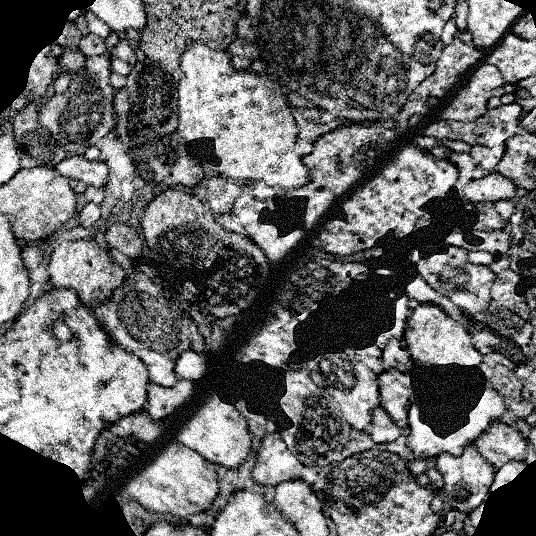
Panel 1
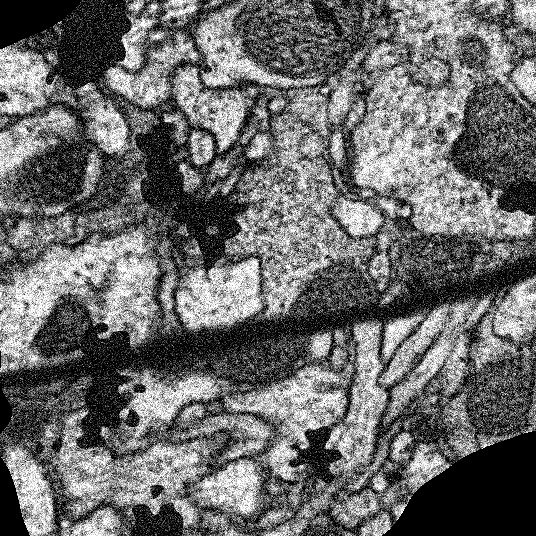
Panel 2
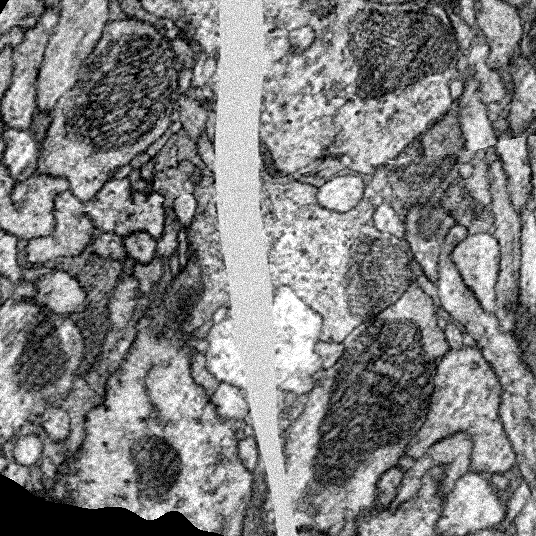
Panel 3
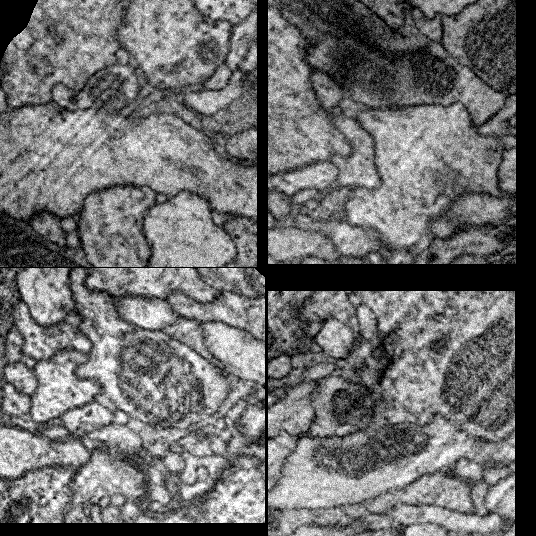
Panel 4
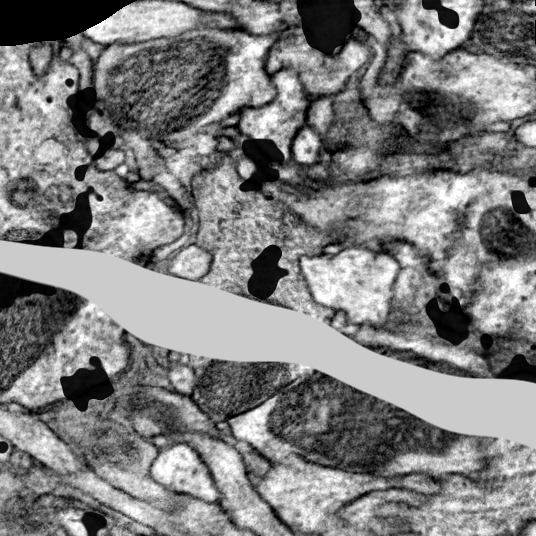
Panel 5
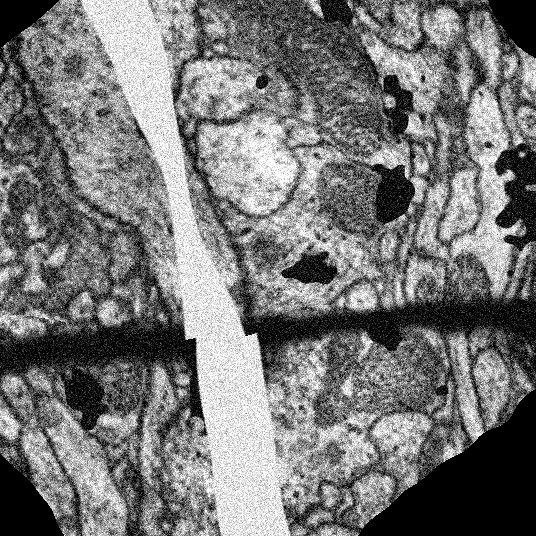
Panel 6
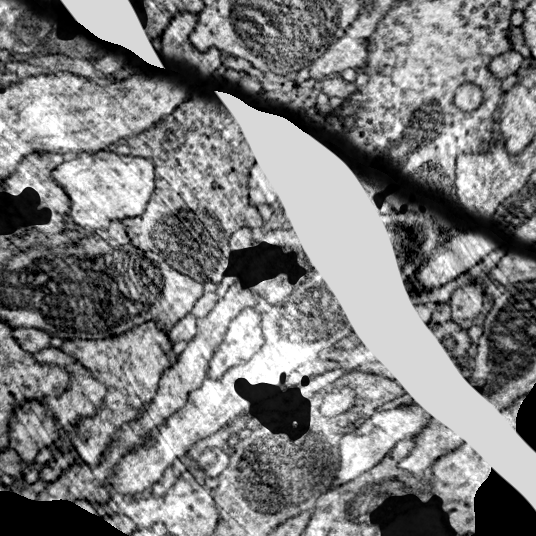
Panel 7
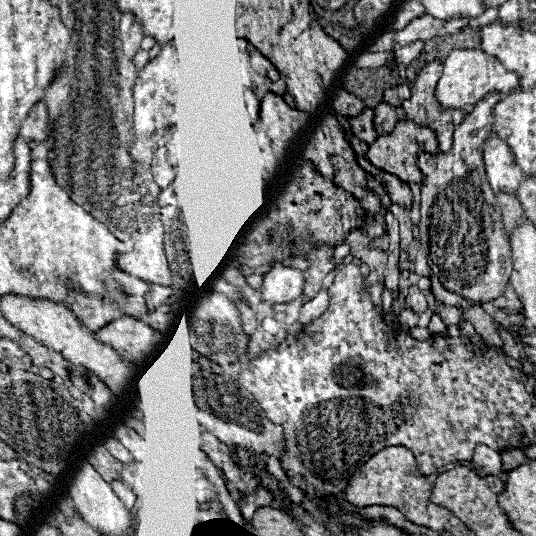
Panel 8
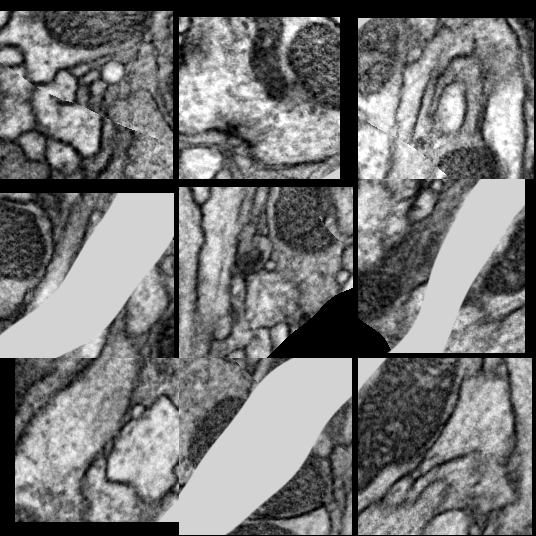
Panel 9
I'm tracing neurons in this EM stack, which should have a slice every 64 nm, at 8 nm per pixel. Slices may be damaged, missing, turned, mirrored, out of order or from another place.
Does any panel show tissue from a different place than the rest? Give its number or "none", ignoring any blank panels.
1

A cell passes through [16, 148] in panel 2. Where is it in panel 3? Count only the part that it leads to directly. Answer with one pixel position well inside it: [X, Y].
[27, 358]

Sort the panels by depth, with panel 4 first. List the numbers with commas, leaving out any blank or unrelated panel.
4, 8, 6, 7, 9, 5, 3, 2

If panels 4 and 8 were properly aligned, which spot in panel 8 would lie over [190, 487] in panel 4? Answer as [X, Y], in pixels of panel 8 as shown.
[407, 323]

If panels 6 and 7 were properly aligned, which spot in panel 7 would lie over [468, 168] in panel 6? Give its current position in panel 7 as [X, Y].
[216, 373]

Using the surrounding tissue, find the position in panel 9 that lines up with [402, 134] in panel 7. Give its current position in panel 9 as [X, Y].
[258, 27]

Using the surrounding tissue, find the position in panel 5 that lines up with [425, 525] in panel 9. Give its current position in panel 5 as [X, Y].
[415, 534]

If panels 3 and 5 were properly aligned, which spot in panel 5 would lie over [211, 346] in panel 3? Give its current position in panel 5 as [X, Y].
[367, 250]

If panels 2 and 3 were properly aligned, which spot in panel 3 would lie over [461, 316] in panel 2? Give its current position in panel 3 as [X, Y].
[528, 236]

